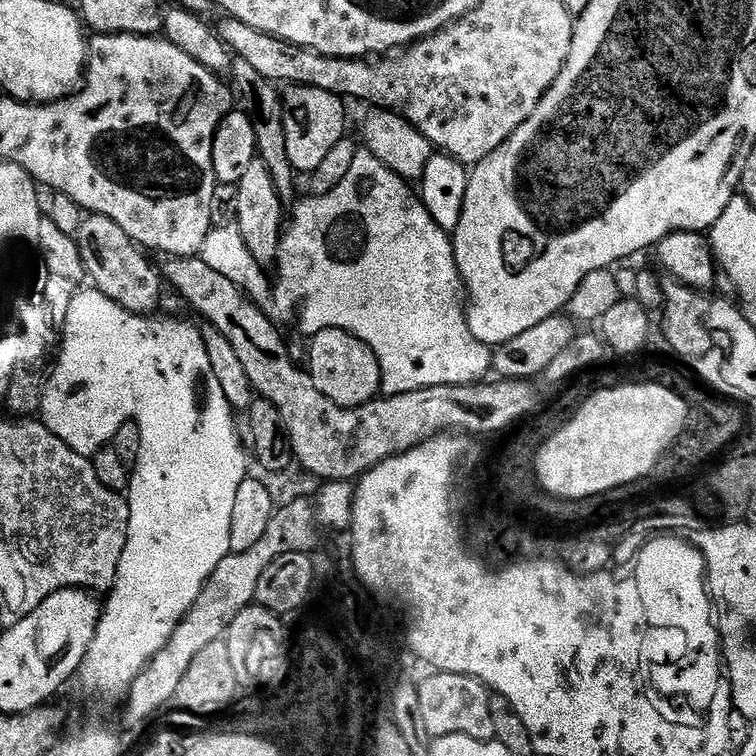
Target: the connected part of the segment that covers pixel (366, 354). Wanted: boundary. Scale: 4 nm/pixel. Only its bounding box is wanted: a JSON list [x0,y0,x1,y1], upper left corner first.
[308,328,383,408]

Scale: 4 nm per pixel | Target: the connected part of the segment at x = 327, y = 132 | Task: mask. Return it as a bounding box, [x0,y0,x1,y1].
[282,84,344,173]

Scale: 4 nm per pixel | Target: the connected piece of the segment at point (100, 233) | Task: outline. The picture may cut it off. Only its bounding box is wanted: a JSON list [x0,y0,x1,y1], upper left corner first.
[86,215,166,314]

